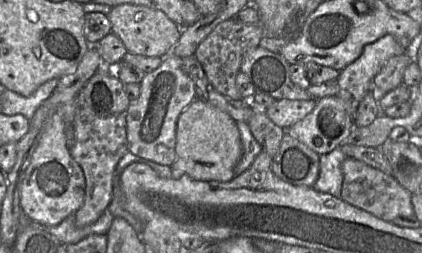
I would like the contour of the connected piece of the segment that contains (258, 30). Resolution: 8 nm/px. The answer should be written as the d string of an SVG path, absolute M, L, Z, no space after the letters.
M229 19L218 24L199 44L194 57L201 64L216 91L233 100L243 99L236 85L236 77L240 72L244 55L259 46L264 34L265 31L260 24L243 24Z

